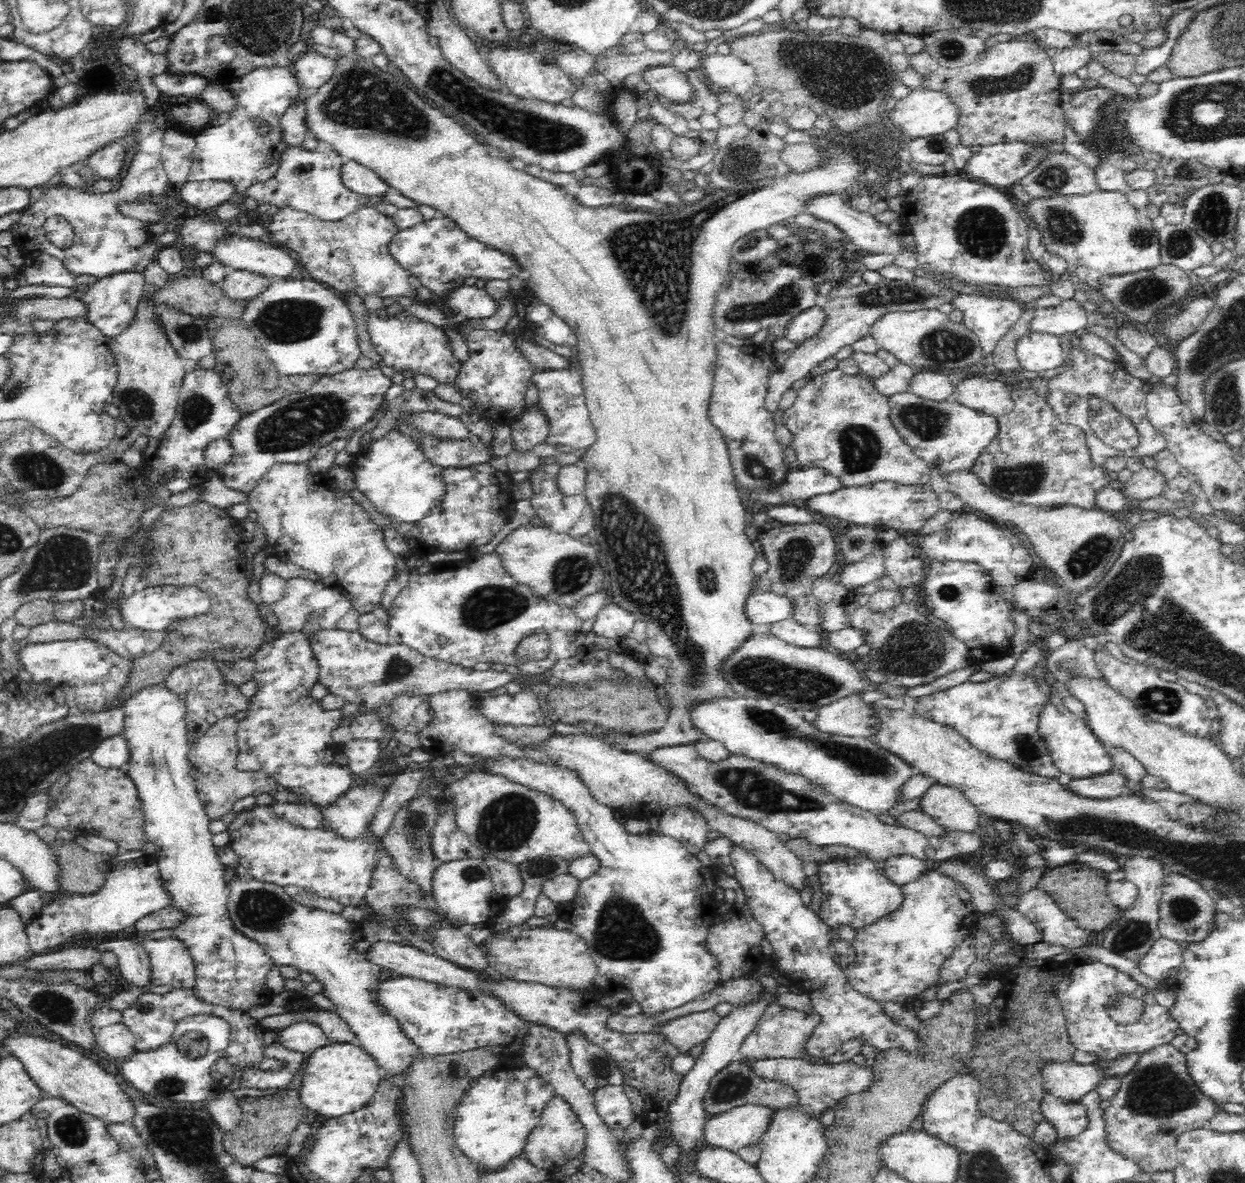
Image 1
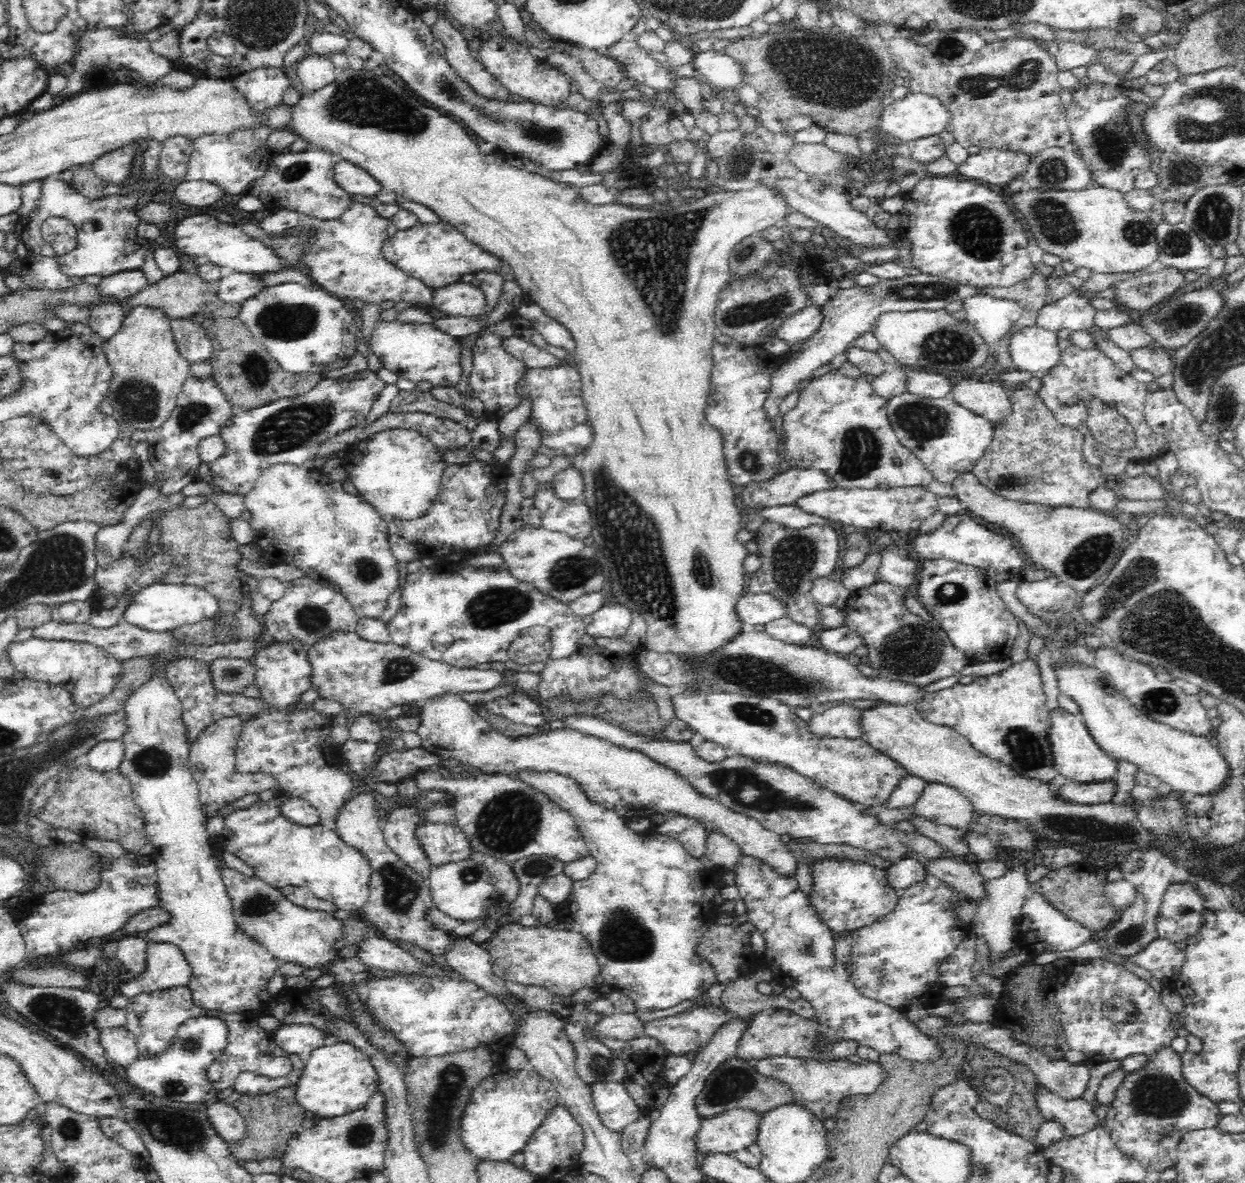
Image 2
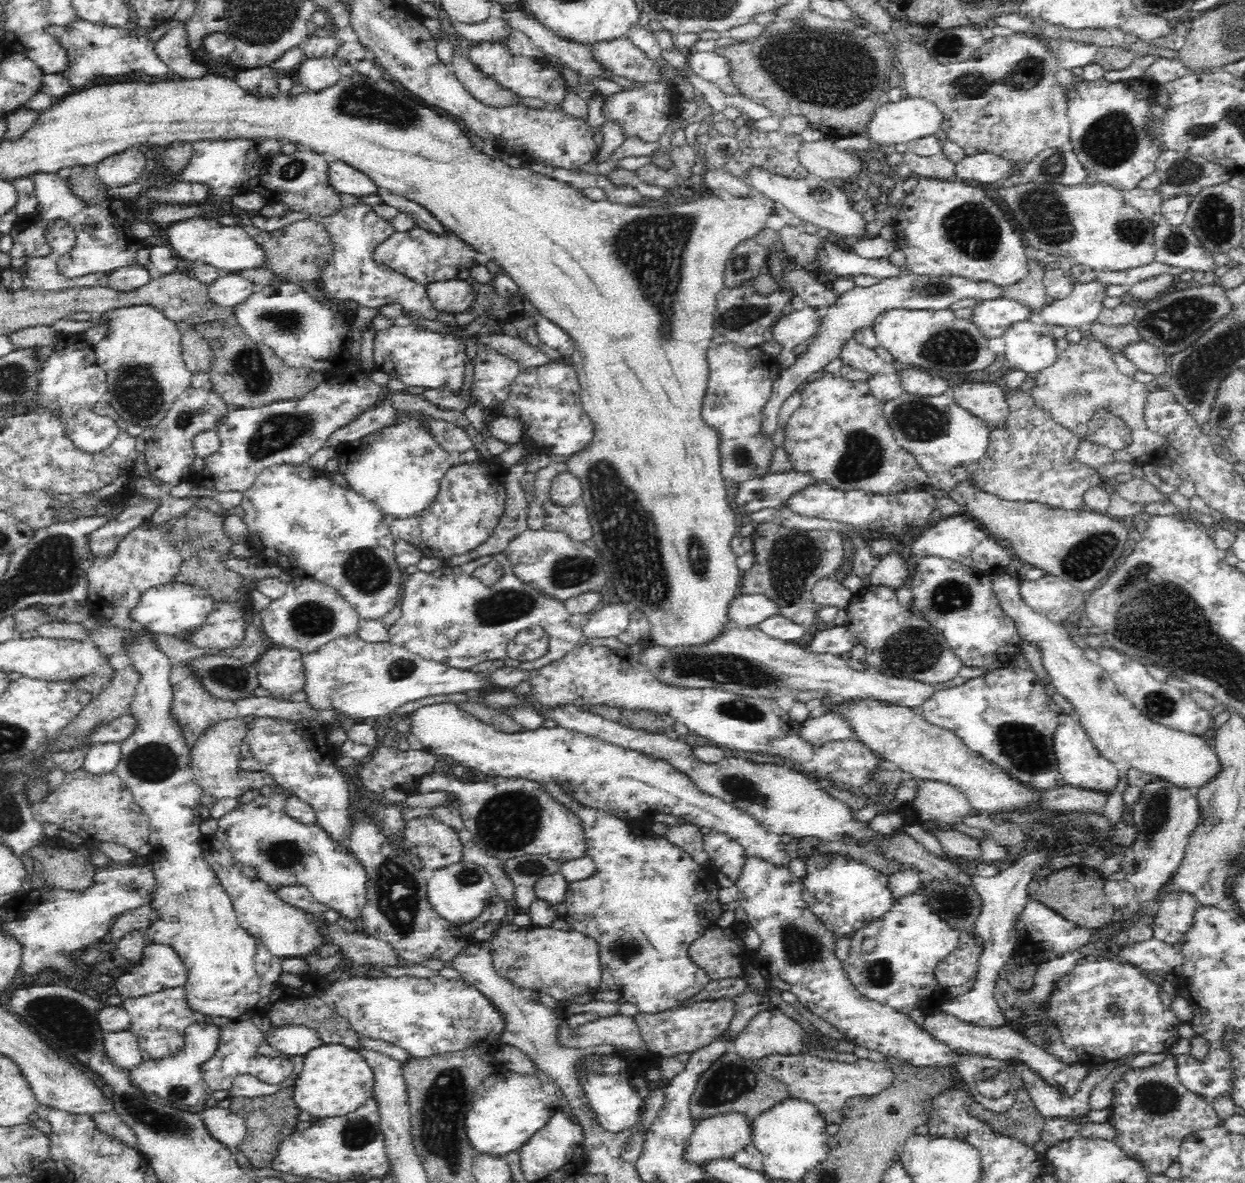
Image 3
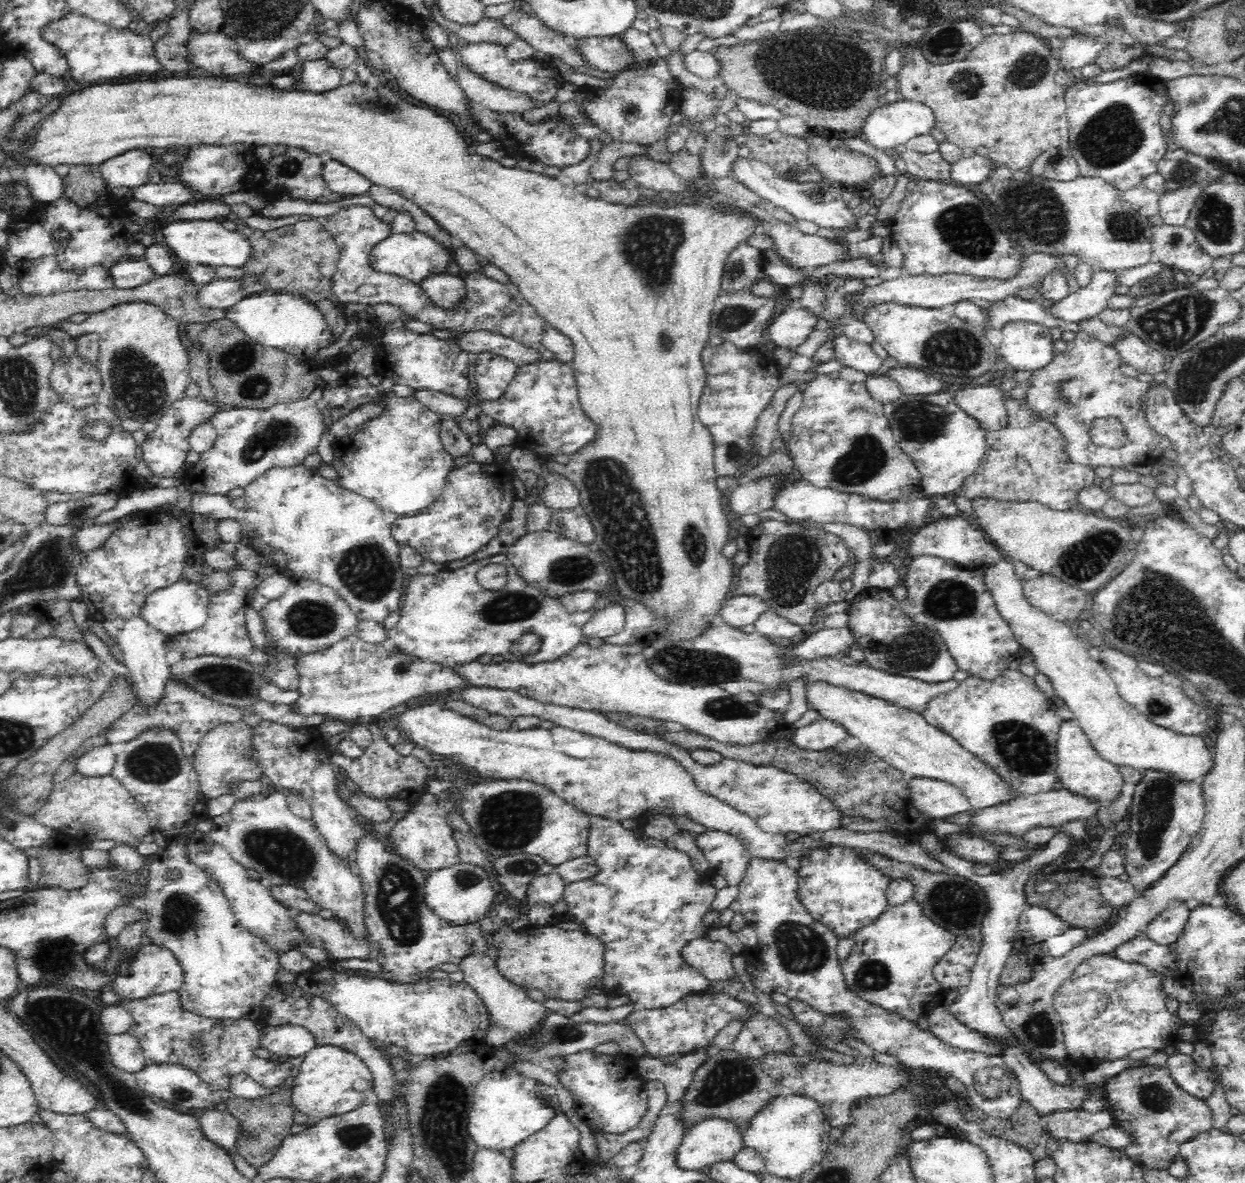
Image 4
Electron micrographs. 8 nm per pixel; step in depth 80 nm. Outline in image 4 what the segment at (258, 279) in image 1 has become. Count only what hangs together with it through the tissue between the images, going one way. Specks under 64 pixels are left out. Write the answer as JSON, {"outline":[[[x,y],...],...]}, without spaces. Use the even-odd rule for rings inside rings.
{"outline":[[[217,278],[203,285],[198,294],[200,305],[213,309],[228,309],[246,298],[244,283],[236,278]]]}

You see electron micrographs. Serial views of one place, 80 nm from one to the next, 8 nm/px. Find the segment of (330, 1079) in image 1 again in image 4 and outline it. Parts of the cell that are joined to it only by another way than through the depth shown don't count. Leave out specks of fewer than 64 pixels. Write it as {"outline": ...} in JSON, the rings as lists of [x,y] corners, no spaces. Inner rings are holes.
{"outline":[[[317,1044],[301,1062],[300,1072],[291,1086],[291,1101],[296,1111],[315,1121],[356,1111],[366,1099],[373,1097],[373,1088],[373,1074],[360,1057],[338,1045]]]}

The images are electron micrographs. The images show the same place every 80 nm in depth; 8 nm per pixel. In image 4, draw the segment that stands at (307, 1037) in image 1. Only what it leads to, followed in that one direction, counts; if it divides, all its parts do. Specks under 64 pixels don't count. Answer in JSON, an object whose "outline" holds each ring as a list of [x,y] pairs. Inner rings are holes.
{"outline":[[[268,1025],[260,1031],[260,1047],[280,1056],[304,1058],[317,1045],[314,1035],[301,1026]]]}

